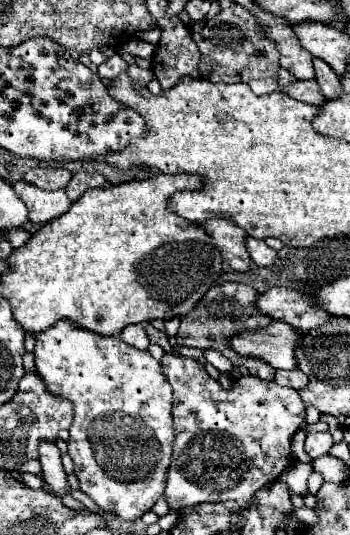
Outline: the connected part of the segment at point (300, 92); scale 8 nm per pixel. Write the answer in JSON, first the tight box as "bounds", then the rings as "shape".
{"bounds":[284,80,326,106],"shape":[[[298,80],[292,86],[288,86],[284,92],[290,98],[296,98],[306,104],[314,104],[314,106],[322,106],[326,102],[326,98],[320,94],[320,86],[316,80]]]}

